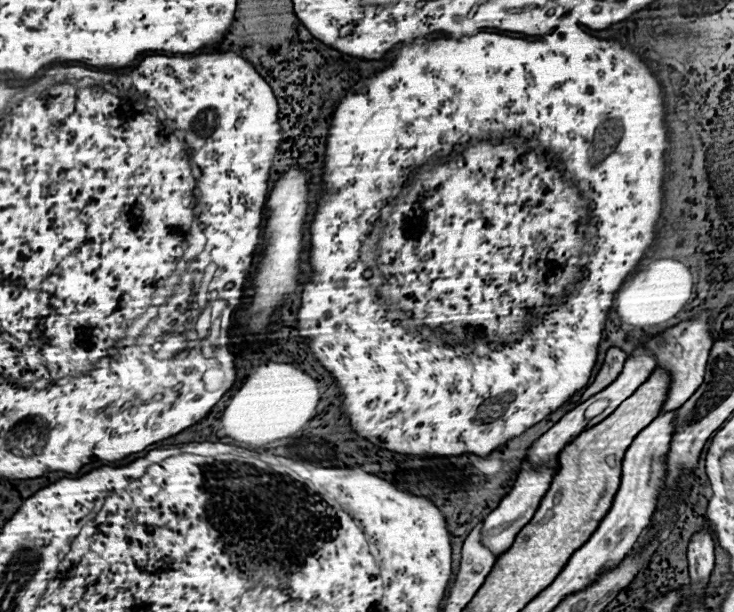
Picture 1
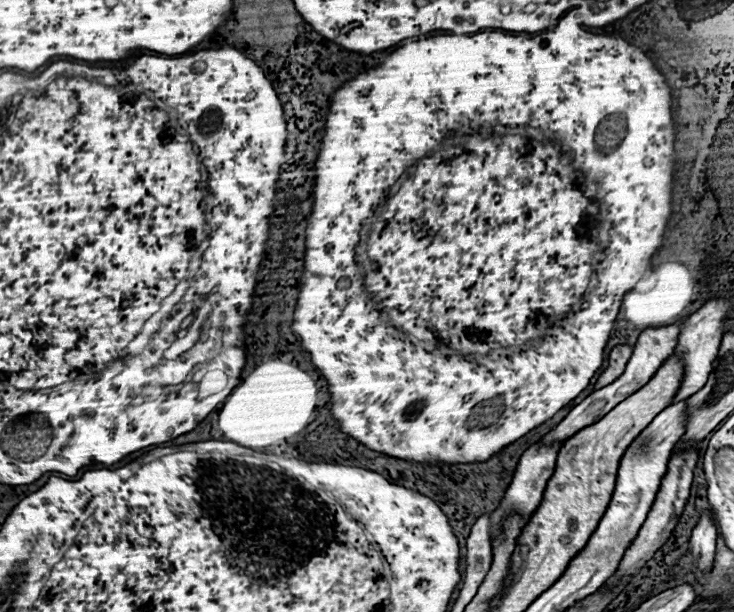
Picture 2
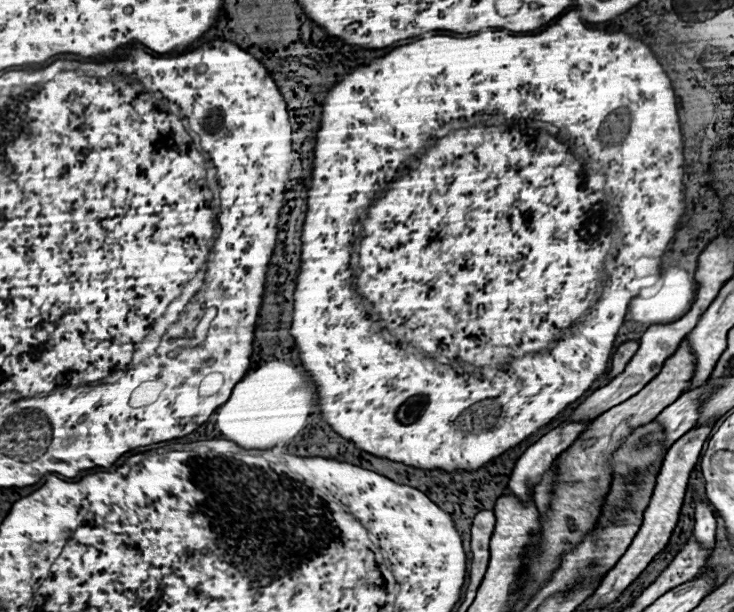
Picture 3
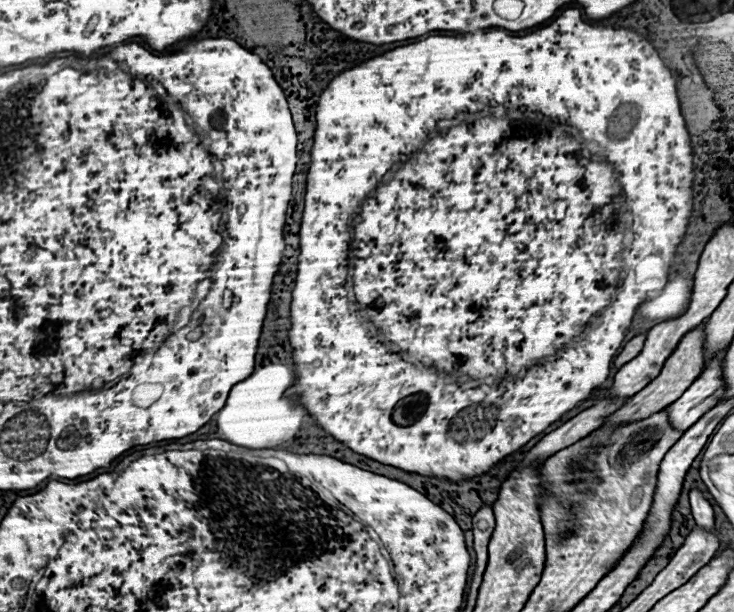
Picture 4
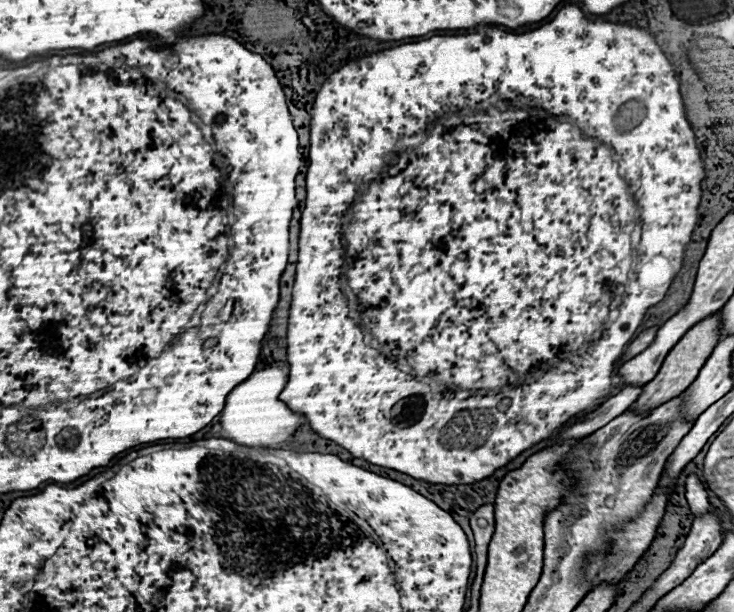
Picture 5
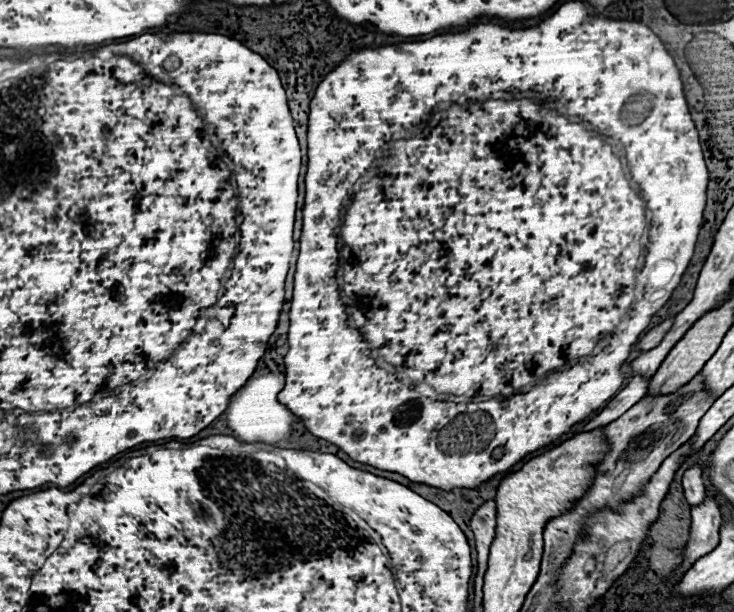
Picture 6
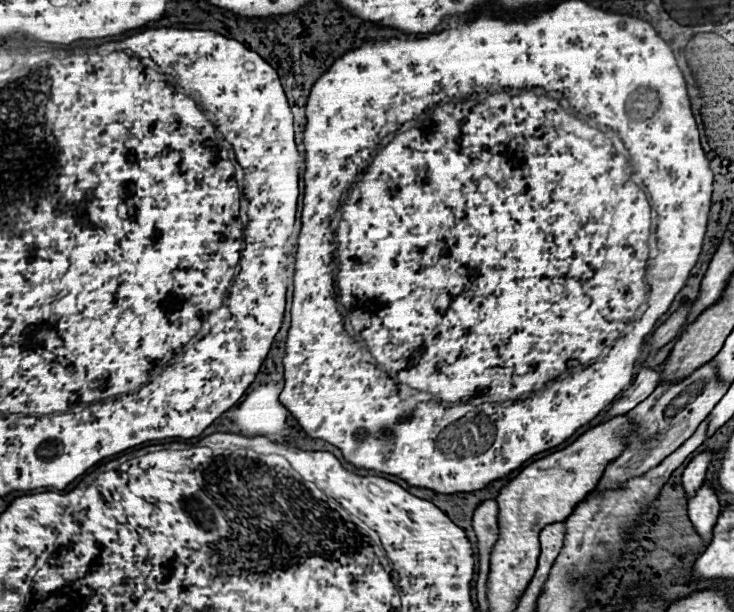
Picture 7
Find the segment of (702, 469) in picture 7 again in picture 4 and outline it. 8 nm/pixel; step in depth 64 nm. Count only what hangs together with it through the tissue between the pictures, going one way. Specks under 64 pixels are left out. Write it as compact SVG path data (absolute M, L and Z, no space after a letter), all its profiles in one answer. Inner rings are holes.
M700 490L690 492L690 504L692 504L692 516L696 520L696 526L706 532L712 532L714 530L712 504L704 498L704 494Z

